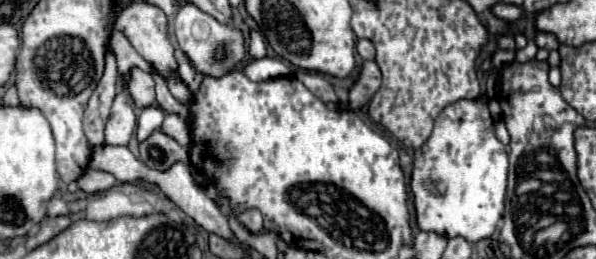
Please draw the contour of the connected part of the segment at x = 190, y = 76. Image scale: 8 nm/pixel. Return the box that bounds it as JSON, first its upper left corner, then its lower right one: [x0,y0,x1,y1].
[175,49,203,103]

